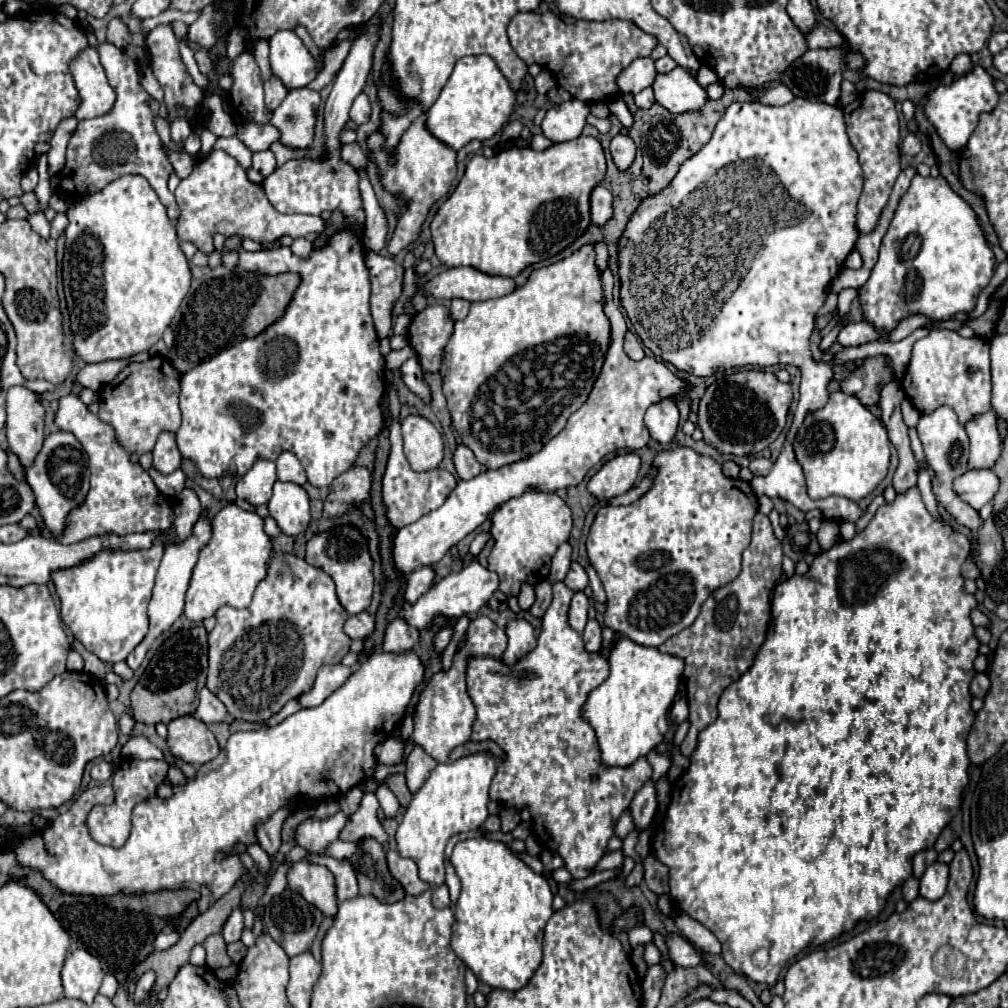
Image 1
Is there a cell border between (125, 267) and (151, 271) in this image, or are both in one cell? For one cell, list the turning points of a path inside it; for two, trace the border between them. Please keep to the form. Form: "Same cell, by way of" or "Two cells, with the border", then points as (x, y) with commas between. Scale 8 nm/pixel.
Same cell, by way of (148, 266)

